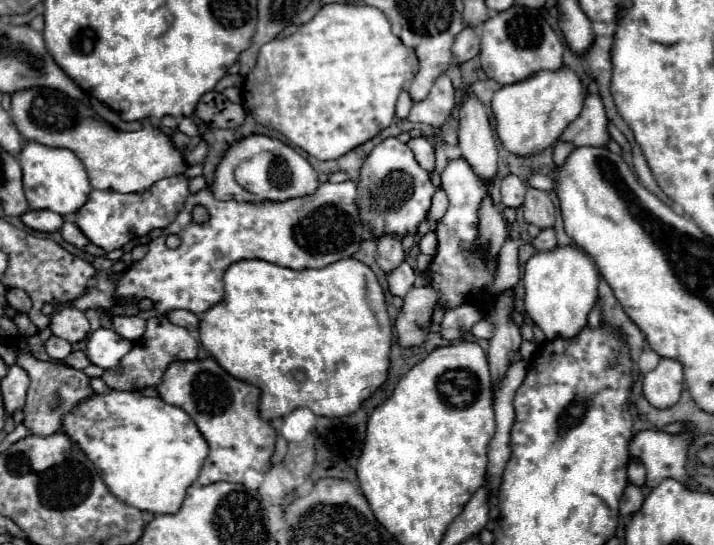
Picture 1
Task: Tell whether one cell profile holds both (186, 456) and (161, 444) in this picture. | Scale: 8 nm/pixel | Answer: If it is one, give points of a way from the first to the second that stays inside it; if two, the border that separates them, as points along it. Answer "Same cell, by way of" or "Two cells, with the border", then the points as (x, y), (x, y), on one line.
Same cell, by way of (174, 448)

